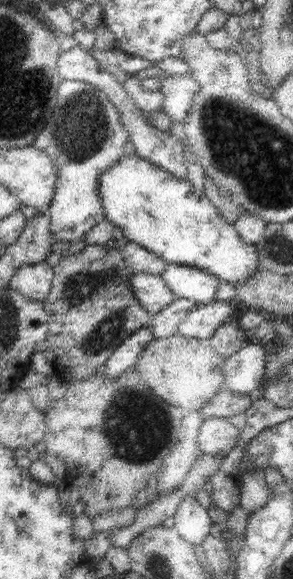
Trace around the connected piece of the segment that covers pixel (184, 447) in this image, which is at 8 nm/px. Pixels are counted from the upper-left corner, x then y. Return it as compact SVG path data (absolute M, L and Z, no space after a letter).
M198 411L184 414L178 446L164 458L157 474L156 490L159 497L178 489L188 476L199 452L197 436L204 420Z

